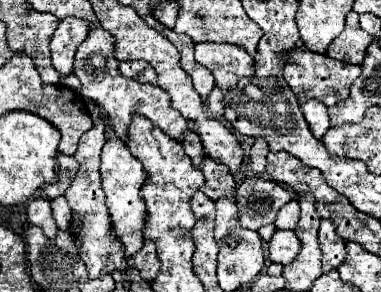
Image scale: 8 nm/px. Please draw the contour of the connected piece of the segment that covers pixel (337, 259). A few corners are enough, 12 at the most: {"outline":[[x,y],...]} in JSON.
{"outline":[[326,218],[318,240],[322,272],[338,268],[346,258],[344,240]]}

